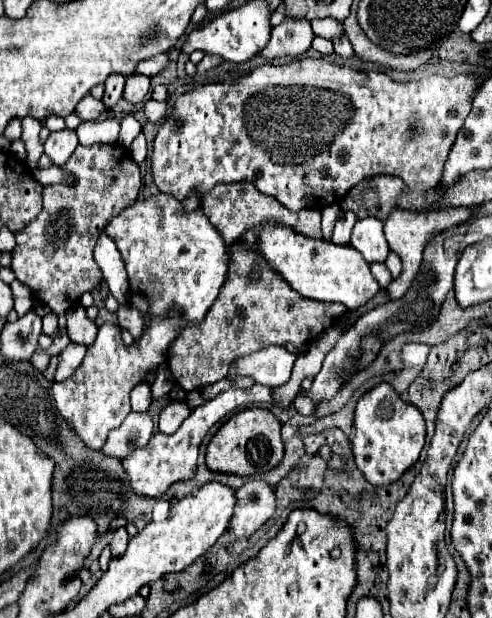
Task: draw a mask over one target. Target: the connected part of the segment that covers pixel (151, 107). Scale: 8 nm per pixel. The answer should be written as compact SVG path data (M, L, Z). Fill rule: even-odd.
M148 100L146 106L144 106L144 112L148 116L150 122L156 122L156 120L162 120L164 114L166 114L166 102L156 102L156 100Z

